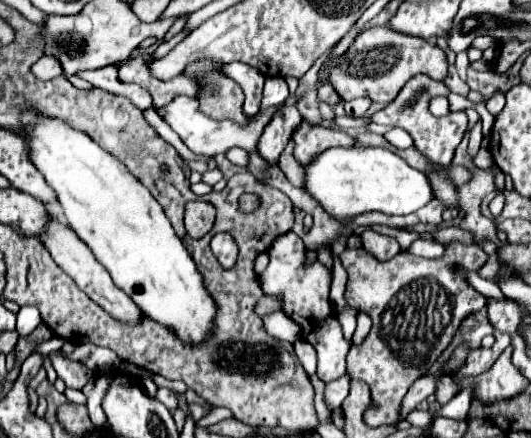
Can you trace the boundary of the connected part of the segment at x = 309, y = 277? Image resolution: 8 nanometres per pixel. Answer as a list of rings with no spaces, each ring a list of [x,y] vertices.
[[[285,233],[273,241],[269,247],[269,265],[259,275],[261,287],[267,295],[279,295],[283,299],[283,311],[301,327],[301,337],[309,341],[317,349],[317,375],[325,383],[341,377],[345,373],[345,357],[349,351],[349,343],[343,339],[341,325],[333,315],[333,307],[329,303],[331,286],[331,269],[323,263],[315,261],[313,265],[305,267],[305,247],[303,241],[293,233]]]

